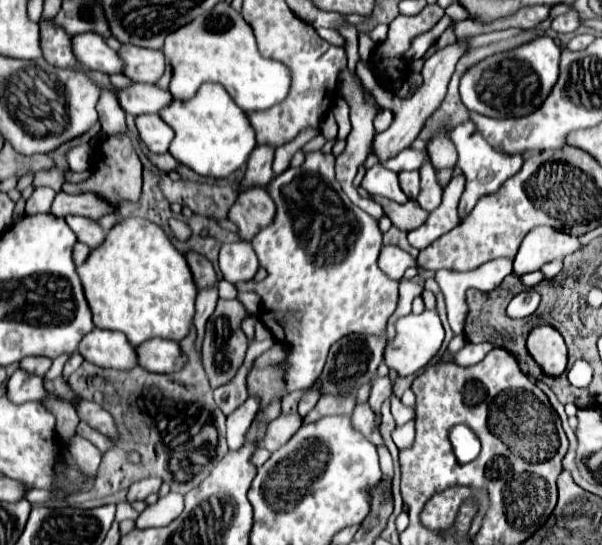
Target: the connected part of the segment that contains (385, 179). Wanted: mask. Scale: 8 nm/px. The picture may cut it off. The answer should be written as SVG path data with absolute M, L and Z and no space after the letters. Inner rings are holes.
M373 165L371 169L367 169L361 187L367 193L379 195L379 191L387 191L387 197L397 201L397 203L407 203L407 195L401 191L399 181L397 181L397 173L381 167L381 165Z

